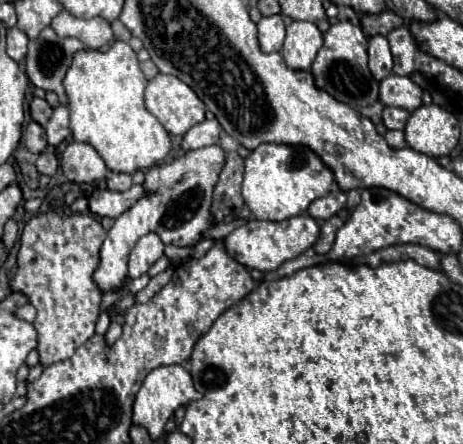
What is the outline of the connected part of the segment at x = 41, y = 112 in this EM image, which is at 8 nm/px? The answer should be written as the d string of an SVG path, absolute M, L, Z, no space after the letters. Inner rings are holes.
M33 97L33 101L31 101L31 105L29 105L29 111L31 111L31 117L39 123L39 125L47 125L47 121L49 121L49 117L51 117L51 113L53 113L53 109L49 107L49 103L45 101L45 99L39 99L39 97Z

